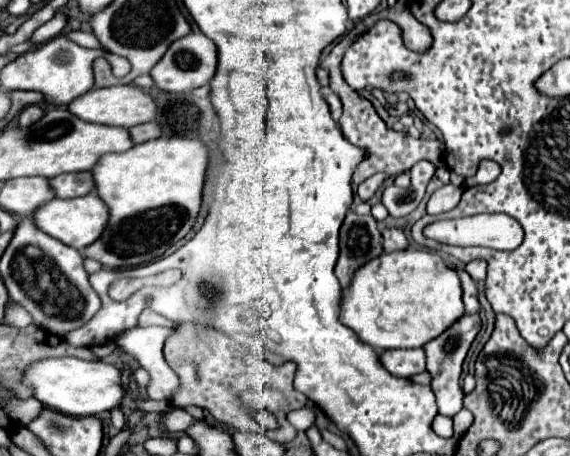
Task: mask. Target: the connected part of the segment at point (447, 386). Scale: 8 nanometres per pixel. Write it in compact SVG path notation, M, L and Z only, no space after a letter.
M464 315L464 319L460 319L460 323L456 323L456 327L450 327L450 331L444 331L444 335L440 335L440 339L432 339L432 343L424 345L426 357L428 357L428 371L432 375L432 389L436 395L436 403L442 415L446 417L454 417L464 405L464 391L460 387L460 373L462 373L462 363L466 359L466 353L474 341L474 337L480 331L480 317L478 315Z

